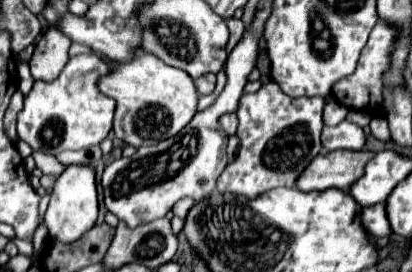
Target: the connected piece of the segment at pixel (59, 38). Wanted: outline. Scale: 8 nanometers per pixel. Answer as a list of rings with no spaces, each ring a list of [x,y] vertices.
[[[50,27],[42,39],[38,41],[32,57],[30,57],[30,73],[34,79],[40,81],[52,81],[54,77],[60,75],[62,67],[68,61],[68,47],[70,39]]]

